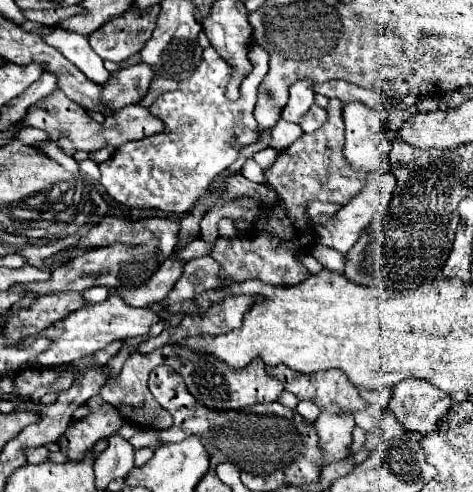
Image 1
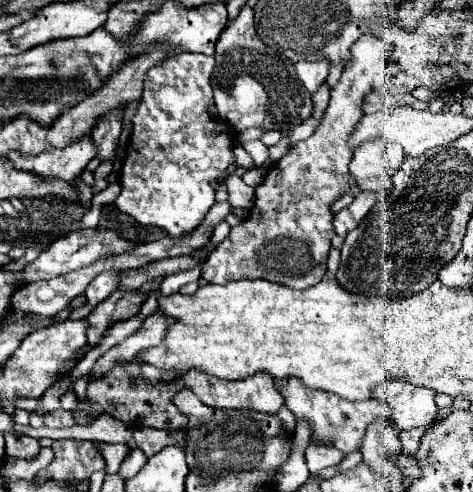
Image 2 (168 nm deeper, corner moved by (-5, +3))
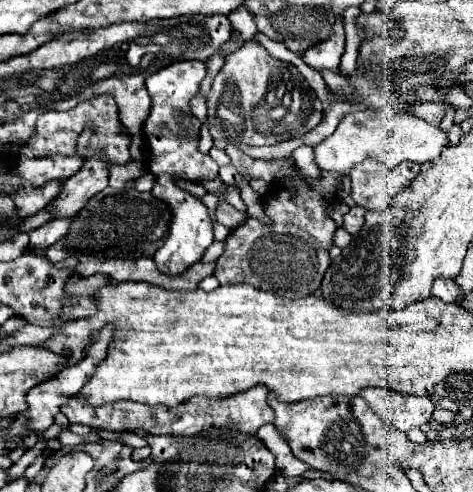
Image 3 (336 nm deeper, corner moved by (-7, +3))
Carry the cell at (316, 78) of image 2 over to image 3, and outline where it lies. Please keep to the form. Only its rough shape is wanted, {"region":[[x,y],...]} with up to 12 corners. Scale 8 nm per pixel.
{"region":[[344,25],[302,55],[314,71],[338,71],[344,53]]}

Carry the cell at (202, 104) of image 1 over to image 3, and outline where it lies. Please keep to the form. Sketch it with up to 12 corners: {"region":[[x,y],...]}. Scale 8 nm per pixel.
{"region":[[204,61],[146,79],[152,197],[172,215],[158,269],[178,275],[214,241],[208,207],[178,181],[216,179],[218,163],[186,133]]}

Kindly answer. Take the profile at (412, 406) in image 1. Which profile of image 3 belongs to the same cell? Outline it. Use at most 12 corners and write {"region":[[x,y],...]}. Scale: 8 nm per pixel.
{"region":[[368,387],[360,395],[398,431],[432,419],[430,397]]}

